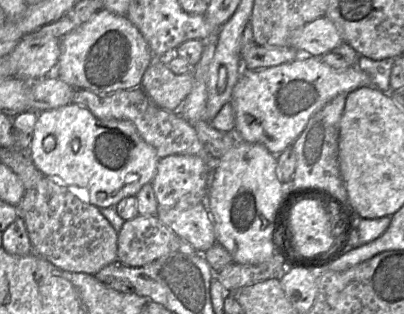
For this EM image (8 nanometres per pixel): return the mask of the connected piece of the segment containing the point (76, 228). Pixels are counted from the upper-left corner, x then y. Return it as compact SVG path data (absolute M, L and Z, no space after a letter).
M43 176L36 186L26 190L18 210L26 225L32 253L46 259L56 267L69 272L95 276L101 269L117 261L118 232L102 215L99 208L83 201L65 184Z

